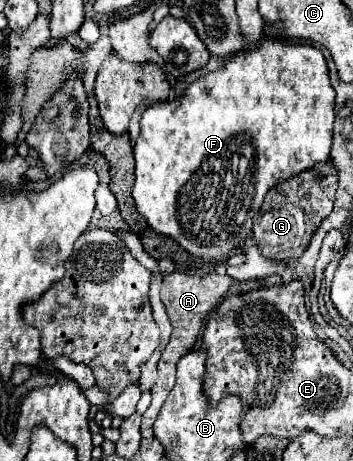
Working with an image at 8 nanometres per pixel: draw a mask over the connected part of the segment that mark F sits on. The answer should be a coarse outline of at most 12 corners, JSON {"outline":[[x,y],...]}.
{"outline":[[311,45],[255,49],[149,107],[137,211],[227,261],[267,191],[329,161]]}

